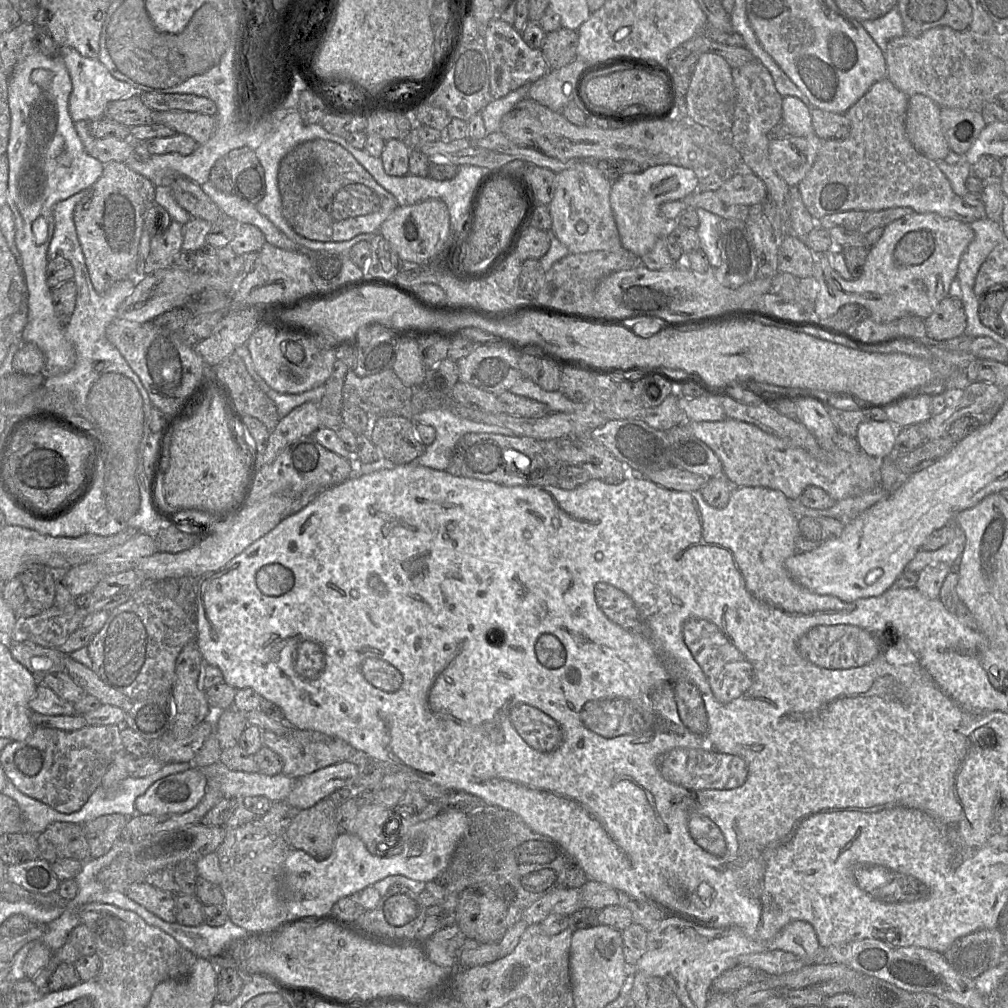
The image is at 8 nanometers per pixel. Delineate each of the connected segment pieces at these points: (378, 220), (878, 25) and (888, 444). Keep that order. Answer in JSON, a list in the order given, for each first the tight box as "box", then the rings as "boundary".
[{"box":[282,139,398,242],"boundary":[[[325,139],[306,141],[296,149],[307,149],[307,172],[286,186],[282,192],[282,214],[293,230],[320,242],[347,241],[364,233],[378,233],[382,223],[398,207],[396,198],[379,185],[353,155],[336,142]]]},{"box":[861,8,905,52],"boundary":[[[897,8],[877,19],[862,21],[861,24],[883,52],[891,39],[905,34],[903,20]]]},{"box":[855,419,902,459],"boundary":[[[867,419],[858,426],[855,438],[862,451],[883,459],[893,450],[900,429],[902,428],[895,427],[890,421]]]}]

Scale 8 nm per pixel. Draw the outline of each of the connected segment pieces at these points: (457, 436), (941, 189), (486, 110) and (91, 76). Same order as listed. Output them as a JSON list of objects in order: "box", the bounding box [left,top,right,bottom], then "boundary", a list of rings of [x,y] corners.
[{"box":[411,408,515,471],"boundary":[[[447,408],[423,411],[412,420],[415,424],[426,424],[433,427],[436,431],[436,438],[431,445],[425,448],[425,452],[411,463],[438,471],[449,469],[457,443],[468,433],[515,436],[515,433],[508,428],[461,418]]]},{"box":[797,78,985,223],"boundary":[[[889,78],[876,82],[846,112],[851,122],[850,134],[844,139],[822,140],[815,162],[805,178],[797,185],[801,198],[813,219],[817,222],[825,216],[855,210],[880,211],[895,207],[909,207],[915,213],[936,213],[962,223],[985,219],[985,207],[966,204],[951,187],[937,162],[916,150],[906,133],[906,113],[909,97],[897,88]]]},{"box":[480,84,531,134],"boundary":[[[525,84],[506,96],[492,99],[480,112],[487,134],[500,131],[501,119],[519,101],[527,98],[531,84]]]},{"box":[61,48,142,122],"boundary":[[[61,48],[61,55],[72,82],[68,111],[73,122],[81,120],[92,122],[100,119],[105,115],[110,102],[142,93],[137,92],[130,84],[113,77],[98,58],[84,57],[73,48]]]}]

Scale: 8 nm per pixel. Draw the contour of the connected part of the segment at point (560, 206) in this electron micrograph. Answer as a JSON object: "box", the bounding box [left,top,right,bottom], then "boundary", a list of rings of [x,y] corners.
{"box":[548,161,622,254],"boundary":[[[576,161],[557,173],[556,191],[548,205],[552,217],[550,233],[573,254],[622,250],[610,204],[612,182],[602,175],[595,162],[597,161]]]}

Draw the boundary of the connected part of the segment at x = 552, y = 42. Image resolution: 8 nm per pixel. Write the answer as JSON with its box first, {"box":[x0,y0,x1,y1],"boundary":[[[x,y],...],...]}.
{"box":[540,27,578,69],"boundary":[[[561,27],[546,33],[540,49],[549,69],[559,69],[574,61],[578,41],[577,30]]]}

